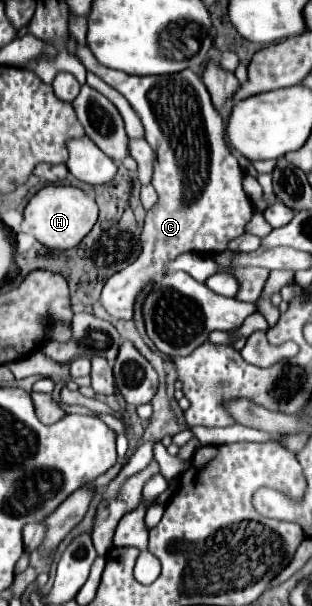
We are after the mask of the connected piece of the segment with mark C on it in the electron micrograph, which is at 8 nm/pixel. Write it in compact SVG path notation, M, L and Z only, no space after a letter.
M77 45L75 55L87 71L101 77L131 103L145 125L145 139L155 151L153 187L159 193L159 201L147 211L139 239L141 253L135 263L107 279L101 293L101 303L113 317L133 319L137 295L159 275L165 275L169 261L187 251L205 255L225 251L229 241L245 233L245 223L253 217L253 203L243 191L243 171L237 157L225 141L223 119L213 107L203 81L191 69L173 75L133 77L103 67L89 47Z

